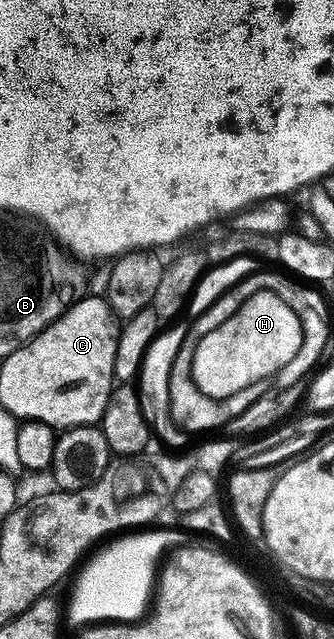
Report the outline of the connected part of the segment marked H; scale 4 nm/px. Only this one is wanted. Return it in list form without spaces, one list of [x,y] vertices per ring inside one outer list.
[[[262,289],[249,294],[242,303],[214,329],[206,329],[195,349],[192,359],[194,382],[212,399],[222,400],[250,383],[271,378],[300,350],[300,321],[280,296],[272,290]]]

